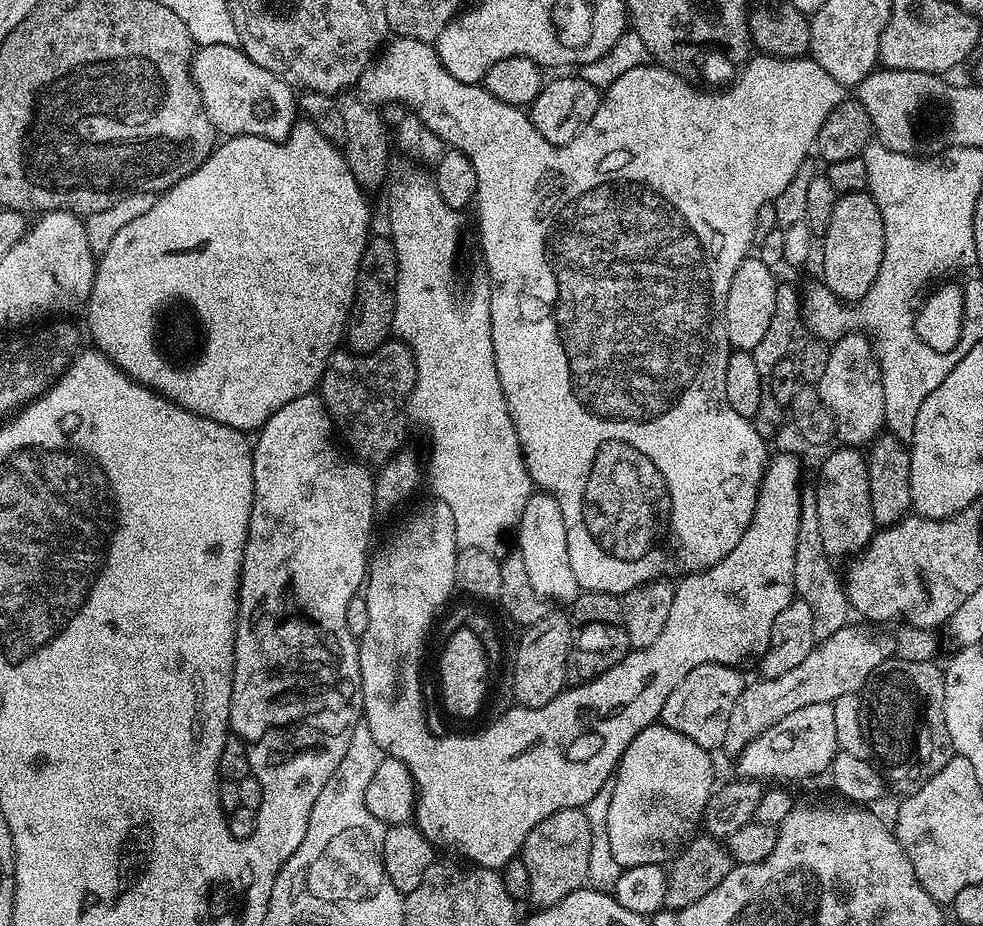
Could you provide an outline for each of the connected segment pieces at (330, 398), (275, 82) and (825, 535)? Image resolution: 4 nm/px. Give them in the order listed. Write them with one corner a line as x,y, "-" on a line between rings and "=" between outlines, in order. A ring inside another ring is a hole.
395,338
381,344
373,352
344,351
337,350
328,360
326,370
318,385
318,395
326,406
328,417
332,419
335,431
339,435
340,432
344,435
345,442
357,452
355,455
365,465
382,466
405,447
406,405
408,395
412,393
412,387
416,381
416,363
411,350
=
205,44
195,49
192,81
217,133
284,140
298,123
298,96
292,85
258,66
234,44
=
836,446
820,464
821,484
815,485
818,494
818,523
822,529
822,546
833,558
851,558
863,550
878,531
874,514
870,510
870,482
868,462
859,448

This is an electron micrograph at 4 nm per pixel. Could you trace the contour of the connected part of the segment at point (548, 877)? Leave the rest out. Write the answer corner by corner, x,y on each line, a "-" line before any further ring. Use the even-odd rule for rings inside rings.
567,808
550,814
526,838
522,859
529,874
527,899
536,903
537,909
549,908
562,898
575,896
588,884
590,866
590,822
586,822
583,808

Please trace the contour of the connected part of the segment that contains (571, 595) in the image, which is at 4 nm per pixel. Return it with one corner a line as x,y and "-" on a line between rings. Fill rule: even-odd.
543,490
533,491
526,502
526,510
522,510
520,525
514,533
515,547
522,554
522,563
526,566
526,574
530,578
530,586
534,586
536,593
549,602
571,605
572,601
580,595
582,589
574,578
574,569
570,566
570,546
566,546
566,522
562,522
562,510
558,502

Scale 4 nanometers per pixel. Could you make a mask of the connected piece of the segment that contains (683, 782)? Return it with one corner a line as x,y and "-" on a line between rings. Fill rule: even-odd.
659,722
646,726
646,730
642,730
642,734
638,734
630,746
626,746
626,754
622,754
620,765
616,767
611,781
610,810
606,813
606,834
610,834
610,850
620,865
667,865
697,835
708,799
718,784
712,756
713,753
698,746
694,738
686,738
686,734
678,734
678,730
670,730

